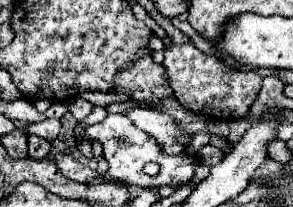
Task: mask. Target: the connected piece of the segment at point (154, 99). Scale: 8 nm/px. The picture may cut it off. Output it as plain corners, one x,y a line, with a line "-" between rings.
143,55
141,59
137,59
135,63
127,65
123,71
119,71
119,75
115,77
115,91
117,93
127,93
129,101
135,103
147,103
149,109
171,115
177,123
177,127
181,127
183,131
187,131
189,135
195,135
199,131
205,129
205,117
203,115
195,115
193,111
187,111
173,95
167,79
165,79
165,67
157,65
149,55

